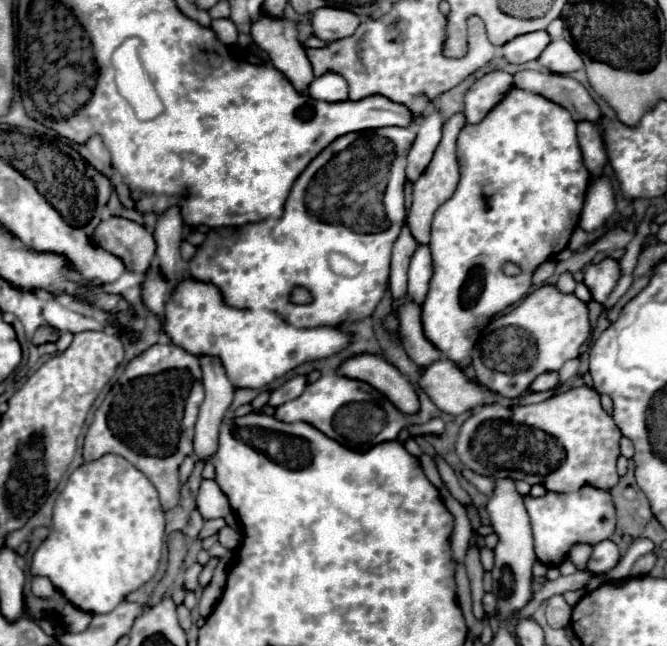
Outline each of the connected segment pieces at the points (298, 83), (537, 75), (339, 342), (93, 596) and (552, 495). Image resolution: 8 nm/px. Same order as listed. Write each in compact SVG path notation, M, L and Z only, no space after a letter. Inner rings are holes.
M260 16L254 24L252 24L252 38L254 38L254 44L268 54L272 66L276 70L280 70L288 80L290 84L296 88L296 92L300 94L306 94L308 92L308 84L314 80L314 72L312 72L312 64L306 56L306 50L304 46L298 42L298 30L296 30L296 24L294 22L288 22L284 18L268 18L268 16Z
M522 70L514 74L514 86L520 90L528 90L548 98L554 104L566 108L574 122L588 120L600 126L602 112L598 104L592 100L588 90L574 78L552 74L552 72L536 72L536 70Z
M190 276L176 284L166 302L164 332L192 356L218 358L234 388L264 388L296 366L346 350L354 338L338 326L292 328L276 312L228 306L214 284Z
M106 454L68 476L52 510L50 534L36 548L30 572L52 580L76 608L108 614L156 574L164 528L164 510L150 480L122 456Z
M584 486L574 494L558 494L558 492L548 492L542 498L534 496L524 496L524 506L530 514L530 524L534 532L534 552L540 562L548 566L558 566L564 556L568 554L570 546L578 542L586 544L598 544L606 538L616 528L616 514L614 514L614 502L612 496L604 490Z

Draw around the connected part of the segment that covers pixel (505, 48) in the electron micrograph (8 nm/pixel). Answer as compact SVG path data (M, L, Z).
M540 30L540 32L530 32L530 34L520 34L512 40L508 40L506 44L502 44L502 56L510 62L510 64L524 64L530 60L536 60L540 56L540 52L550 44L550 36L548 32Z

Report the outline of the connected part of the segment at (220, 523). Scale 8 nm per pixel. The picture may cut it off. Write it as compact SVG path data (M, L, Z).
M220 518L220 520L206 520L204 522L204 528L202 528L202 532L198 534L198 538L202 540L202 538L208 538L208 536L212 536L212 534L216 534L220 528L224 528L226 526L226 522L224 522L224 518Z

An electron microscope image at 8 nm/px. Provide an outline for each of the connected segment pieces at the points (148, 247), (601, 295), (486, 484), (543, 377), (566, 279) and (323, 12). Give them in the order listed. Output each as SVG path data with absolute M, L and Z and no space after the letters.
M118 216L102 220L92 240L106 252L118 256L130 272L144 274L154 262L156 244L152 232L148 232L144 226L132 220L118 218Z
M602 260L584 268L584 284L588 286L592 300L604 302L620 278L620 266L614 260Z
M464 470L464 478L470 480L482 494L486 494L486 496L492 494L492 488L494 488L494 480L492 480L492 478L488 478L488 476L480 476L480 474L468 472L468 470Z
M544 372L540 374L532 384L530 384L530 392L544 392L544 390L550 390L558 384L558 374L556 372Z
M570 272L560 274L560 278L558 278L558 282L556 282L556 288L558 288L562 294L572 294L574 288L576 288L576 282L574 282L572 274L570 274Z
M318 8L312 16L314 36L318 36L324 42L334 42L334 40L352 36L358 24L360 24L360 18L354 12L348 12L342 8Z

